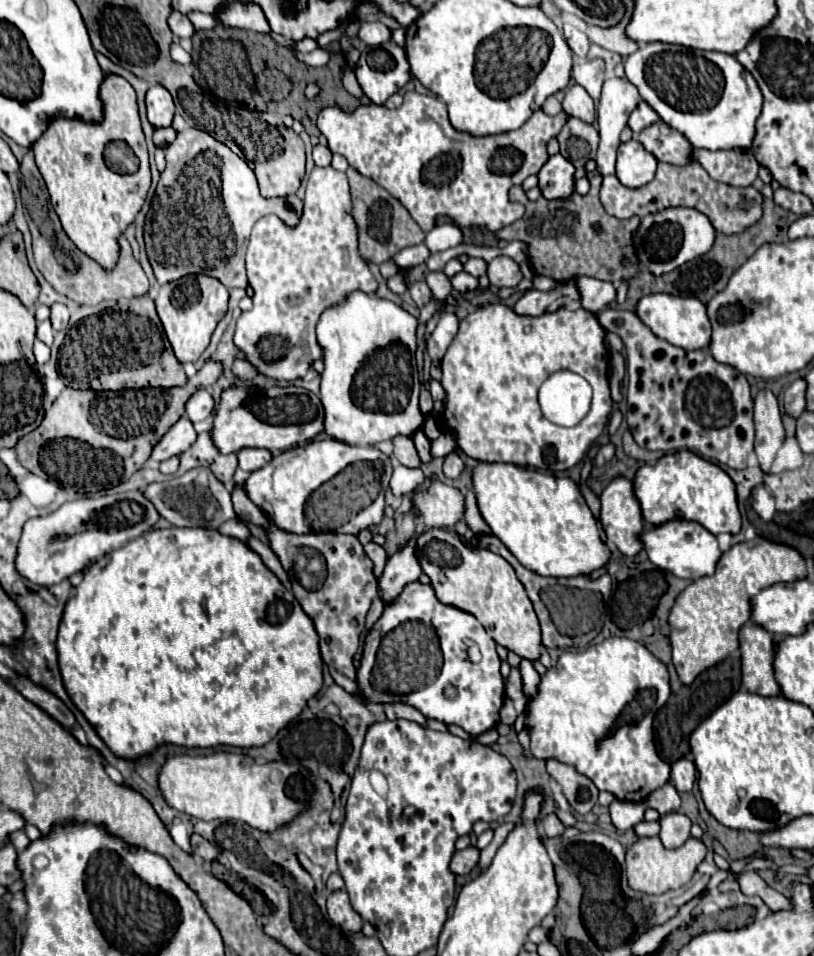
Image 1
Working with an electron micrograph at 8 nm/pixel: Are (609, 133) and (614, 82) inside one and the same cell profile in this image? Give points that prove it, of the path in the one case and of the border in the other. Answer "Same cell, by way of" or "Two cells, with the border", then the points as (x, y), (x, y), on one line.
Same cell, by way of (615, 108)

